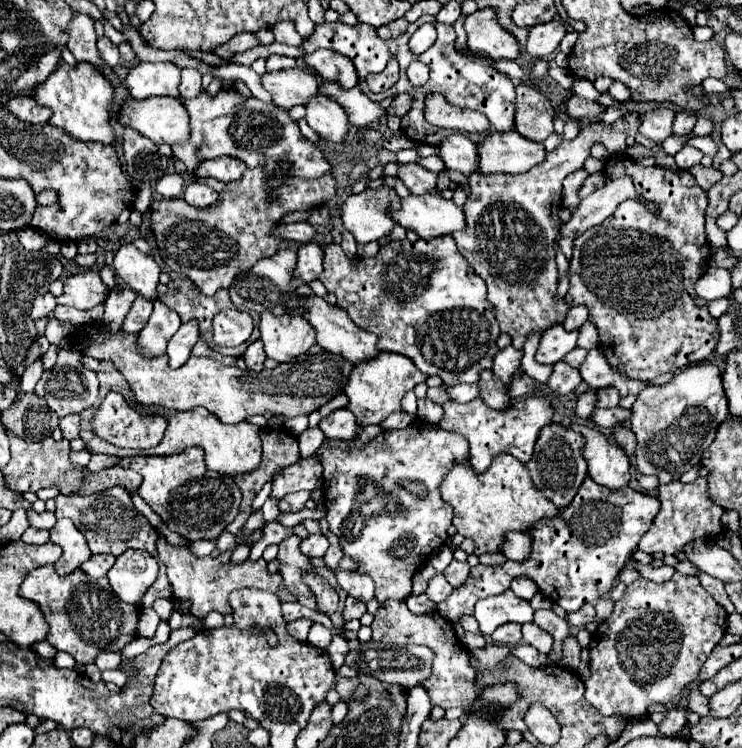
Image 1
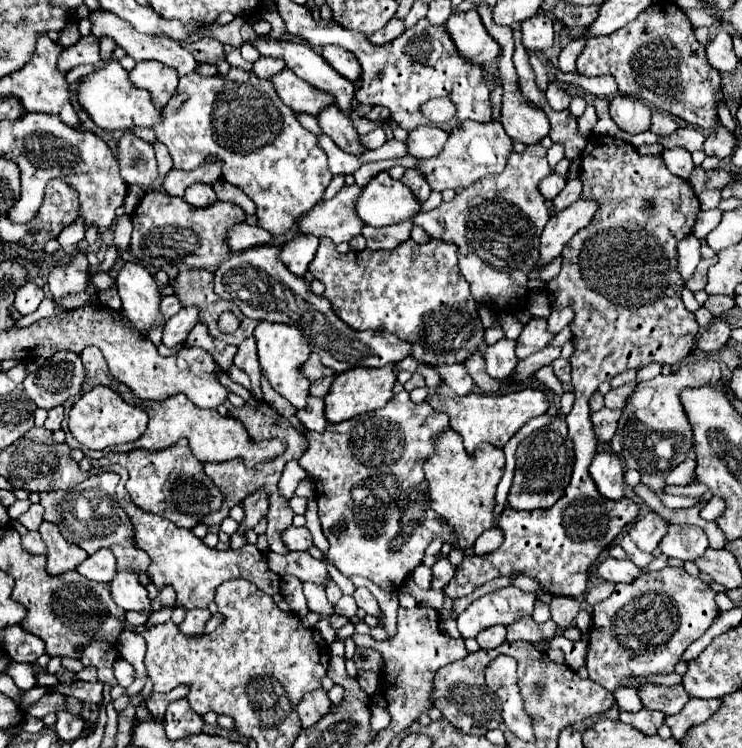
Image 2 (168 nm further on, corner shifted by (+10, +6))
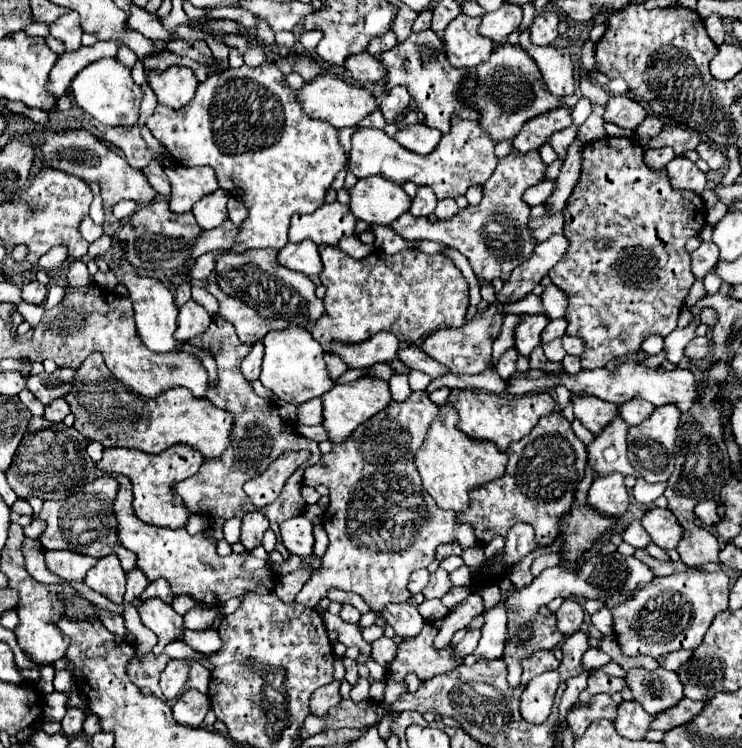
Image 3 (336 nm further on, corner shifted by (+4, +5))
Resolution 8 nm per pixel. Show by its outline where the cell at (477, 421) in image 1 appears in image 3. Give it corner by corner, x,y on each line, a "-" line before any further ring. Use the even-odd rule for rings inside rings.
451,389
447,403
451,403
457,409
459,413
457,427
463,433
479,441
493,441
499,447
499,451
507,451
509,443
519,441
525,435
529,435
531,429
541,419
541,415
549,415
555,409
555,399
549,393
531,393
523,397
501,397
501,395
483,393
483,391

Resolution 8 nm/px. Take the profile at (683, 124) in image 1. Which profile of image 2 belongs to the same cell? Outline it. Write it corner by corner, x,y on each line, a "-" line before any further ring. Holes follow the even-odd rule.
655,110
653,112
653,118
651,118
651,132
659,134
659,136
669,136
677,130
679,126
675,124
673,116
671,114
665,114
661,110

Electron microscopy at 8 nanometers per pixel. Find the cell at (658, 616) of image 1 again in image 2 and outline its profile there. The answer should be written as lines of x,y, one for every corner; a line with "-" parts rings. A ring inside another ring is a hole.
667,566
659,572
645,572
629,584
615,584
613,594
593,608
593,624
589,630
585,658
589,678
601,684
607,692
615,692
623,688
627,680
645,682
653,674
671,674
675,672
675,664
681,660
687,646
701,638
717,616
719,608
715,604
715,592
699,578
689,576
685,568

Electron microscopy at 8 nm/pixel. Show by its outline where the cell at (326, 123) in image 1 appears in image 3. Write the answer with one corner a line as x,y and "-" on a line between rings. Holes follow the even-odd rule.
455,119
451,123
451,131
441,137
439,145
433,153
421,157
413,151
407,151
405,147
399,147
391,137
387,137
385,131
379,129
355,129
353,135
353,149
349,153
349,169
355,173
355,177
371,177
381,175
397,185
403,185
407,181
413,181
415,185
427,185
435,191
437,199
447,197
461,197
467,193
473,185
485,185
485,181
493,175
497,167
495,157
495,143
487,139
485,131
479,127
477,121
461,121

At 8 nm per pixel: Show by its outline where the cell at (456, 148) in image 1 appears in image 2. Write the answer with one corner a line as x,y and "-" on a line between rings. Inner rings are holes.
419,126
417,130
409,132
407,148
409,148
409,154
413,154
415,158
435,158
443,150
447,138
449,134
441,128

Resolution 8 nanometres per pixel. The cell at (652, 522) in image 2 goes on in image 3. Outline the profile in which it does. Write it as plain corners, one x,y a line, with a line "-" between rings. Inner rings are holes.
639,521
629,523
629,525
625,527
625,531
621,533
621,537
623,537
623,541
625,541
625,543
633,545
635,549
645,549
645,547
651,543
651,539
649,539
647,531
641,527
641,523
639,523

